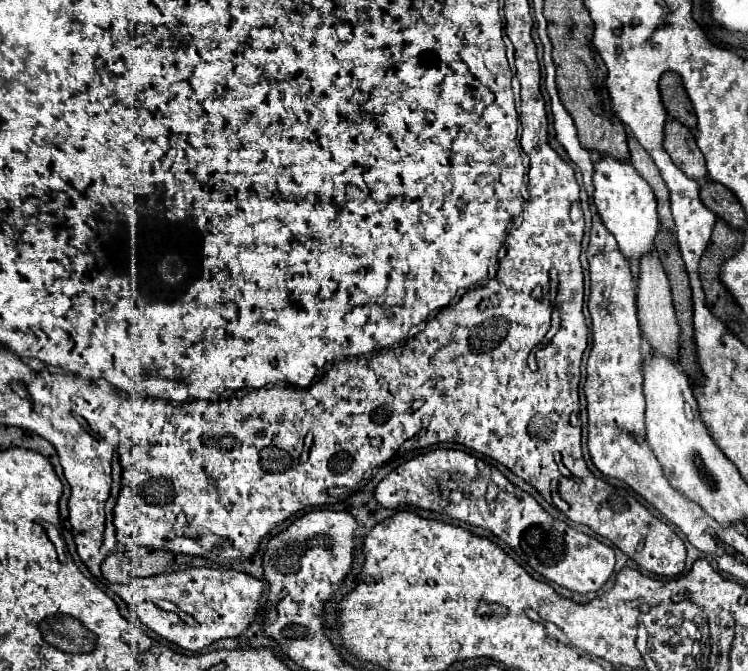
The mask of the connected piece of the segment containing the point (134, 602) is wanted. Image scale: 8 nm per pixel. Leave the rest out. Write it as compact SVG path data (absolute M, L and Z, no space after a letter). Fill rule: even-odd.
M209 567L144 577L141 578L141 584L108 586L122 597L130 612L138 615L148 629L186 651L200 651L218 639L242 635L258 615L264 589L262 581L254 579L252 575L233 569ZM176 613L181 618L185 617L188 625Z

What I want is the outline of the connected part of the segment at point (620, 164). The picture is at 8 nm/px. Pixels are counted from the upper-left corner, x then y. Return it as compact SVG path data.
M598 155L594 163L594 205L606 225L606 229L616 237L620 251L628 259L640 259L646 253L652 253L652 243L658 233L660 221L656 215L656 197L650 185L638 175L638 171L628 163L614 159L612 155Z

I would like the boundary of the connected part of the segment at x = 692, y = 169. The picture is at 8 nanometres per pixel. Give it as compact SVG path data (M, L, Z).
M668 119L664 125L664 149L672 163L690 179L702 179L706 175L704 155L700 153L694 135L676 119Z

